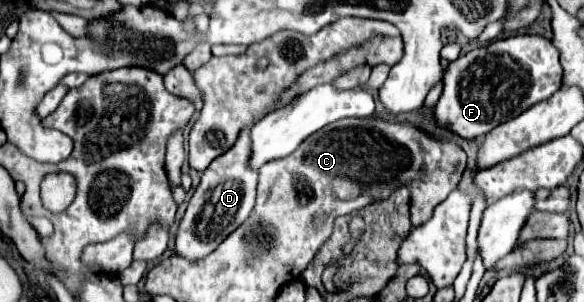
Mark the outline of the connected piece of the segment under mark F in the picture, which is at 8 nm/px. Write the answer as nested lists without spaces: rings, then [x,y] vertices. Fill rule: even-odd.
[[[515,35],[473,49],[449,63],[435,119],[463,139],[483,137],[497,125],[521,115],[531,105],[549,99],[561,87],[559,49],[541,35]]]

